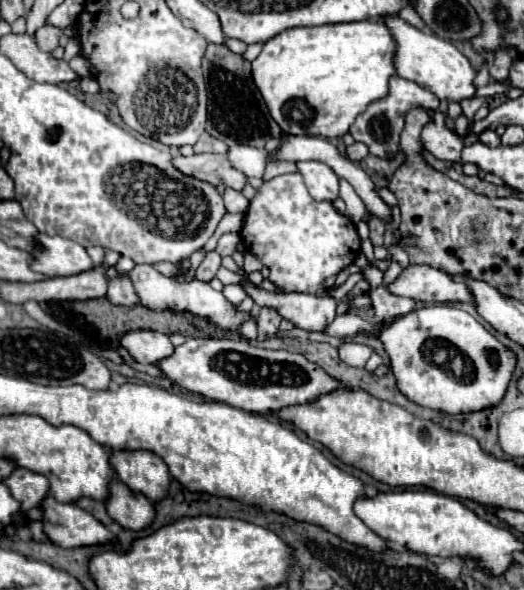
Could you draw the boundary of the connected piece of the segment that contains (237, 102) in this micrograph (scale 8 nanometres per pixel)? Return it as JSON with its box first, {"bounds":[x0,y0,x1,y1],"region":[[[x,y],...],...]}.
{"bounds":[203,44,281,148],"region":[[[209,44],[203,56],[203,76],[209,92],[209,134],[227,144],[247,144],[255,148],[263,148],[267,138],[271,136],[281,138],[281,128],[271,120],[265,102],[251,80],[251,62],[247,62],[239,54],[233,54],[223,44]]]}

